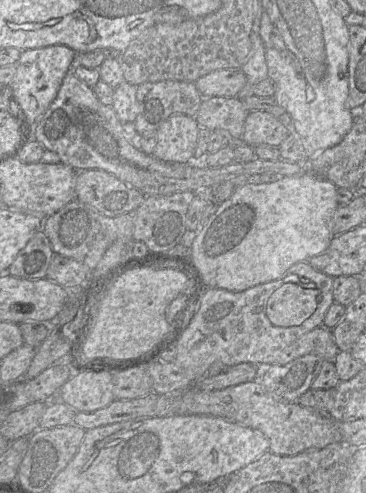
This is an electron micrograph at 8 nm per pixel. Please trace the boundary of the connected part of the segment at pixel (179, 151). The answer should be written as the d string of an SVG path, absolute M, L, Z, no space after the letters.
M173 114L159 126L152 155L168 163L191 162L198 138L199 124L195 116Z

